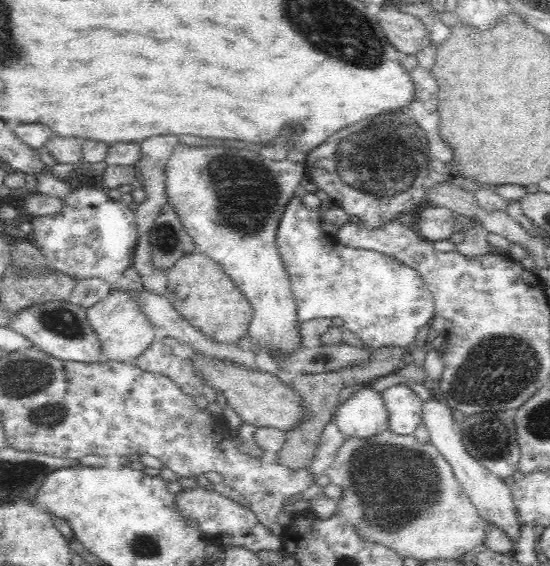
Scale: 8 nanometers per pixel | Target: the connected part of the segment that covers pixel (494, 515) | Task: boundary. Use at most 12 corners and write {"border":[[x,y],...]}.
{"border":[[436,394],[423,403],[429,441],[486,523],[520,539],[510,488],[463,443]]}

